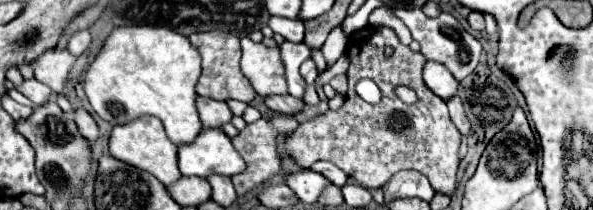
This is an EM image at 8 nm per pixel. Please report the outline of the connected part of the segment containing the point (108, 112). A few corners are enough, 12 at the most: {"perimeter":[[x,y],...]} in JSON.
{"perimeter":[[157,26],[109,34],[83,82],[115,126],[203,130],[199,52]]}

